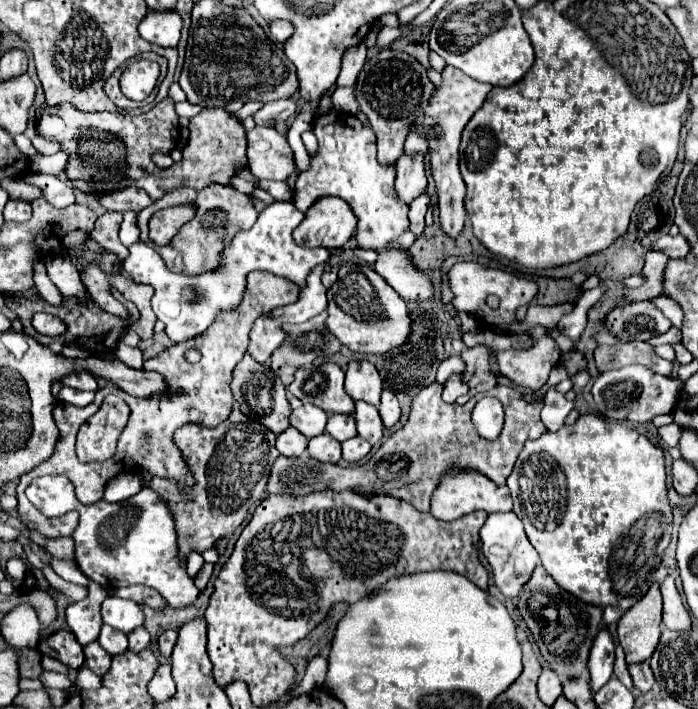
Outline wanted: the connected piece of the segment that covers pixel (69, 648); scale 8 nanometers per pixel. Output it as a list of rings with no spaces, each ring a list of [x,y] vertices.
[[[57,630],[51,636],[39,640],[37,650],[45,656],[57,658],[69,668],[81,668],[83,666],[83,646],[77,644],[77,638],[69,630]]]

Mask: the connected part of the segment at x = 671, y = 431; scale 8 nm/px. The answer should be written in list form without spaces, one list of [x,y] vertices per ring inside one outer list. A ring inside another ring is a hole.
[[[667,424],[667,426],[661,426],[659,428],[659,436],[663,438],[663,442],[671,448],[677,446],[677,440],[681,438],[681,428],[677,428],[675,424]]]

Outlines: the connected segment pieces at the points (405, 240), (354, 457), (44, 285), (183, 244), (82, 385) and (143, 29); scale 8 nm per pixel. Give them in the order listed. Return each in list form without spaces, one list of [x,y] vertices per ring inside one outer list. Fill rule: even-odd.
[[[408,230],[403,235],[401,235],[398,239],[393,241],[390,244],[390,248],[391,249],[399,249],[399,248],[407,249],[411,246],[411,244],[413,244],[413,242],[415,242],[416,239],[417,239],[417,236],[415,236],[415,234],[413,234],[411,231]]]
[[[359,436],[345,440],[341,446],[343,446],[343,460],[347,460],[347,462],[359,462],[371,450],[371,444]]]
[[[37,260],[37,264],[33,266],[33,270],[35,270],[35,288],[37,288],[37,292],[39,292],[39,296],[43,296],[49,304],[53,304],[53,306],[61,306],[61,294],[59,294],[59,290],[57,290],[57,286],[49,280],[49,276],[47,276],[47,272],[45,272],[45,262],[43,260]]]
[[[209,184],[209,188],[203,188],[201,192],[197,192],[193,188],[185,188],[185,186],[169,190],[163,198],[155,200],[151,206],[147,206],[139,212],[137,226],[141,230],[141,242],[153,244],[153,250],[157,250],[161,254],[161,258],[165,260],[165,264],[171,272],[195,276],[195,274],[201,274],[201,272],[215,268],[217,262],[219,262],[219,252],[225,248],[225,244],[229,244],[233,234],[241,228],[251,228],[255,224],[255,220],[257,220],[257,212],[255,212],[251,198],[247,194],[241,194],[231,186]],[[187,202],[197,204],[195,218],[191,222],[187,222],[177,232],[177,236],[171,238],[171,242],[167,246],[155,246],[147,236],[147,222],[151,218],[151,214],[161,210],[161,208],[167,208],[167,206],[173,206],[173,204],[187,204]]]
[[[73,372],[63,378],[63,384],[71,386],[75,390],[91,390],[91,392],[95,392],[99,388],[97,380],[89,372]]]
[[[147,12],[139,24],[139,34],[151,44],[175,48],[181,34],[181,16],[177,12]]]

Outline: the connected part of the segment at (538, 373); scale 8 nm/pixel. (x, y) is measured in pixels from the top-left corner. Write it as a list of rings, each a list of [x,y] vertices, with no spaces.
[[[533,326],[533,346],[527,350],[506,350],[495,353],[499,374],[527,390],[539,390],[551,368],[561,360],[561,350],[551,338],[551,330]]]

